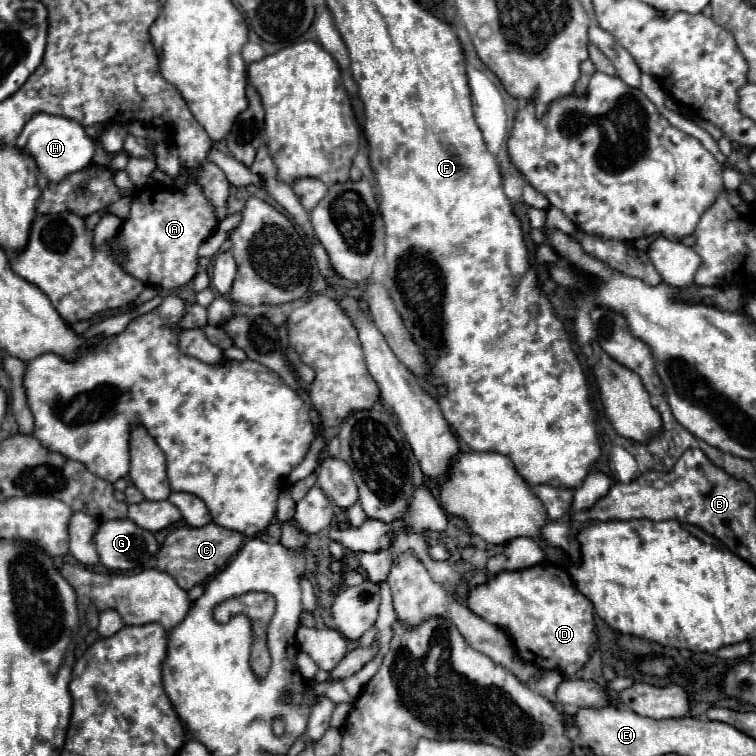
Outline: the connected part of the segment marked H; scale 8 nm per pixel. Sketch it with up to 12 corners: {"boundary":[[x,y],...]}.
{"boundary":[[38,113],[16,141],[48,181],[88,167],[80,123]]}

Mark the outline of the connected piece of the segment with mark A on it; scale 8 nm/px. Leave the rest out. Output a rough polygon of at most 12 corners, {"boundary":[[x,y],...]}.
{"boundary":[[196,183],[134,195],[116,247],[124,269],[176,289],[214,229]]}

